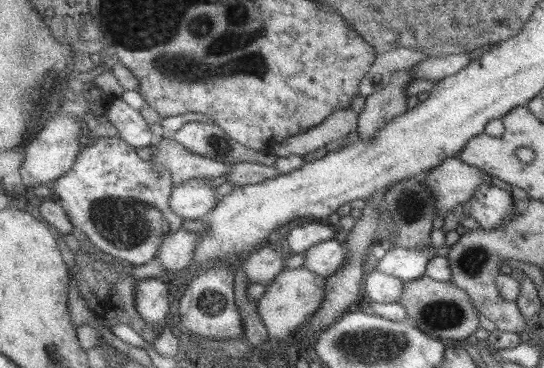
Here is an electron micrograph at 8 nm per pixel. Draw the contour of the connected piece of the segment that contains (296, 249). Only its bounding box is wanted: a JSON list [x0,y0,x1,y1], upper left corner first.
[285,223,337,254]

